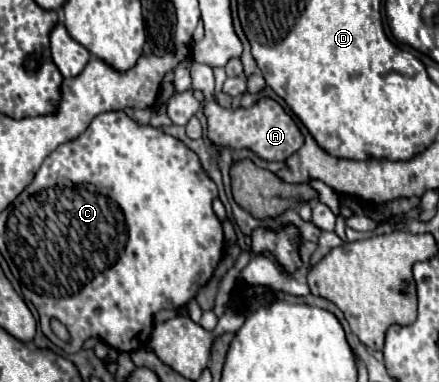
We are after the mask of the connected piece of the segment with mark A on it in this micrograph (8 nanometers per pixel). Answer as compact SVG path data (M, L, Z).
M193 63L190 69L193 79L193 90L203 91L205 105L203 113L207 117L207 137L217 147L227 149L249 149L257 157L265 161L283 161L293 155L303 145L303 133L295 125L295 121L285 113L285 109L271 97L261 97L253 107L237 107L237 109L223 109L215 103L215 77L213 69L203 63Z

